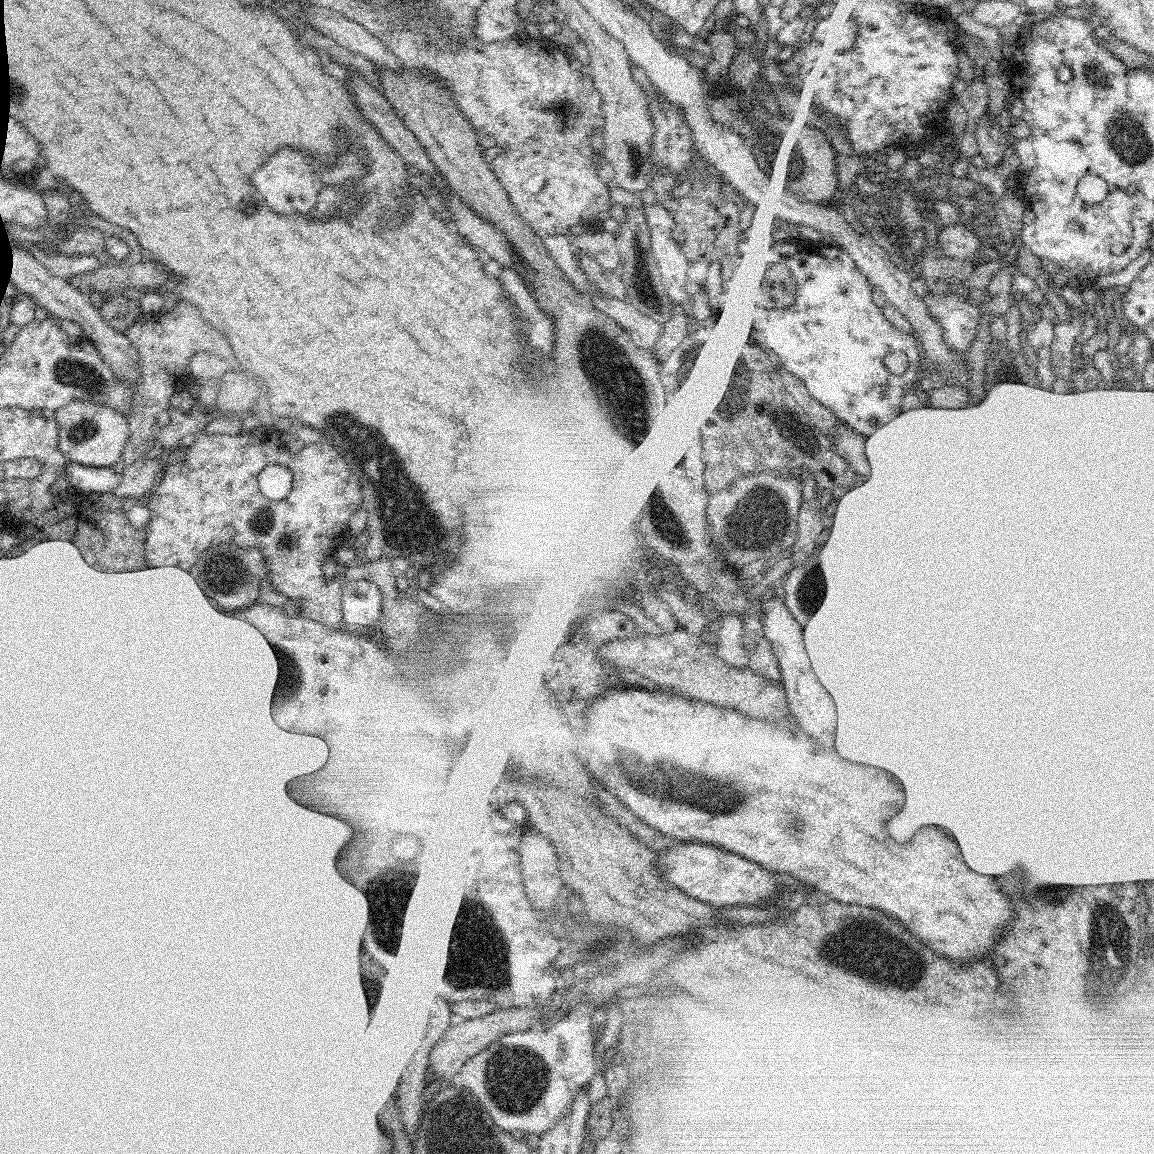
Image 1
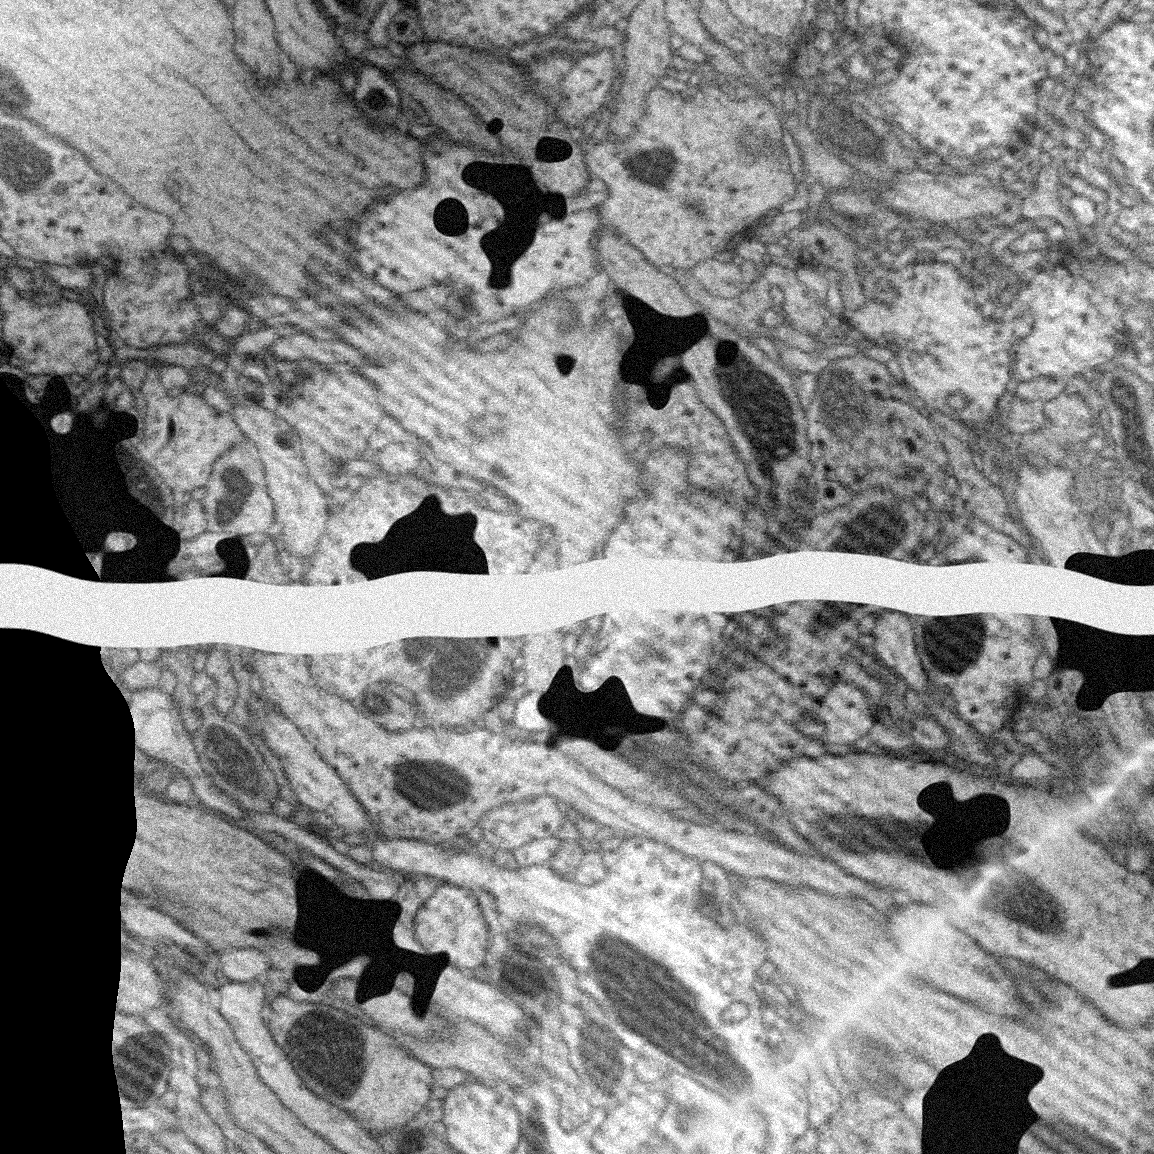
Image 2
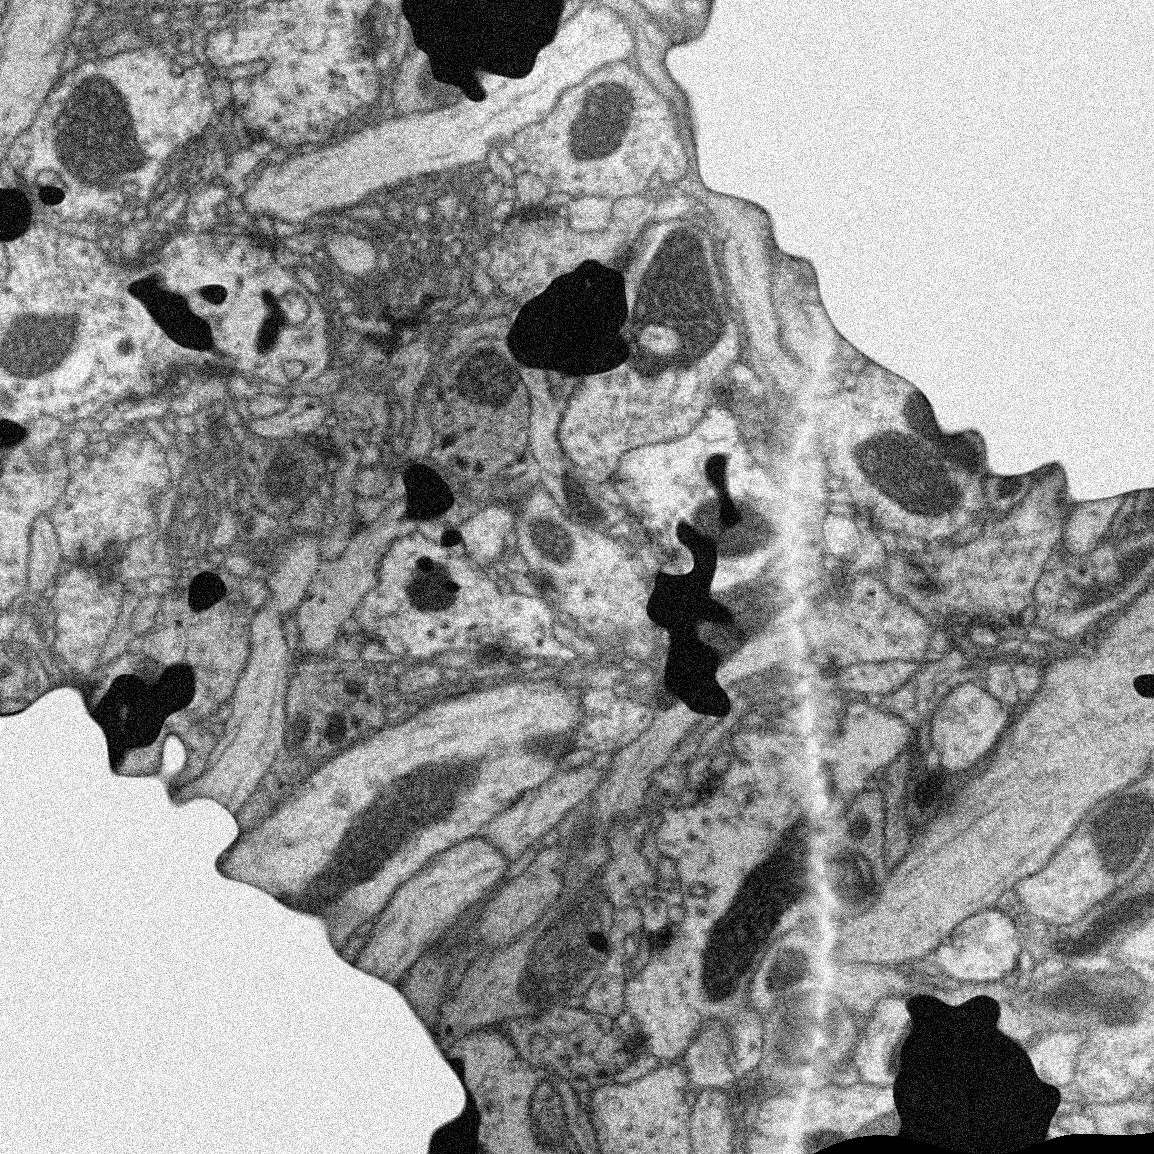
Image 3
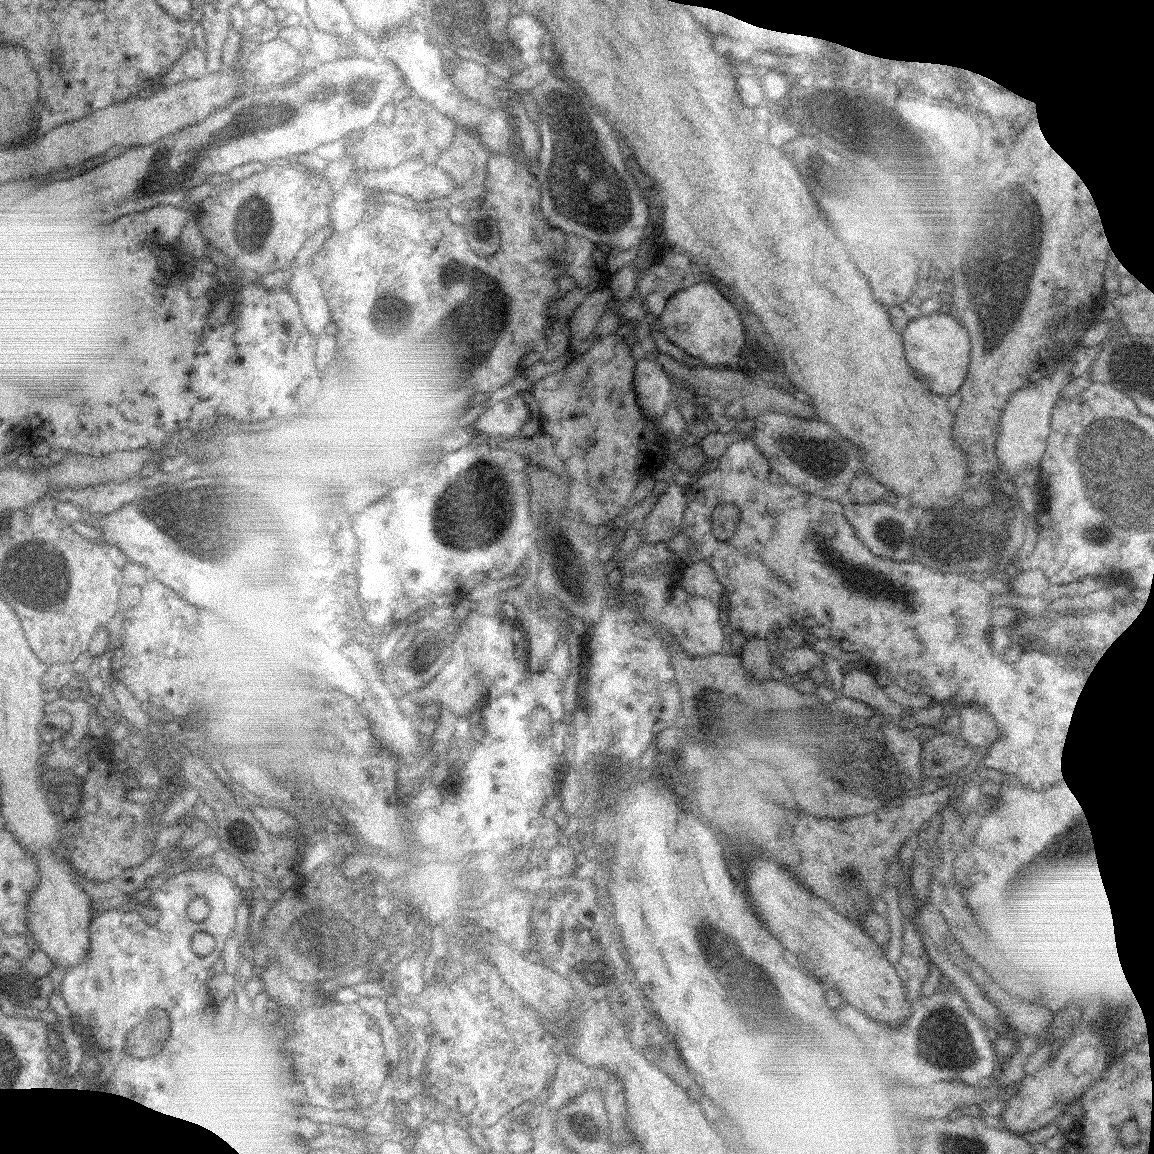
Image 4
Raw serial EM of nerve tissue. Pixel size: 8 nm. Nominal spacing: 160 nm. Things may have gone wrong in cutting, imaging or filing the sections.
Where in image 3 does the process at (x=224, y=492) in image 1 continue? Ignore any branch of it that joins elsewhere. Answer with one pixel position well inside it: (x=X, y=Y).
(x=914, y=442)

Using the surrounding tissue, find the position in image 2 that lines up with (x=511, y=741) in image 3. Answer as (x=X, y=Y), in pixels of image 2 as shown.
(x=897, y=824)

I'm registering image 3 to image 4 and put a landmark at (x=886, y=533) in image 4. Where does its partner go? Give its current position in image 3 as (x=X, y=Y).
(x=791, y=952)

